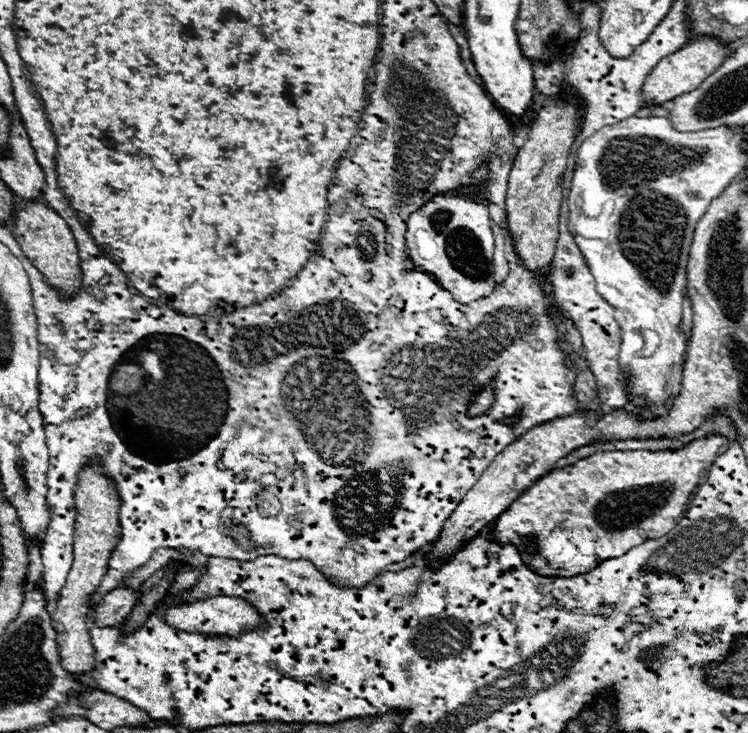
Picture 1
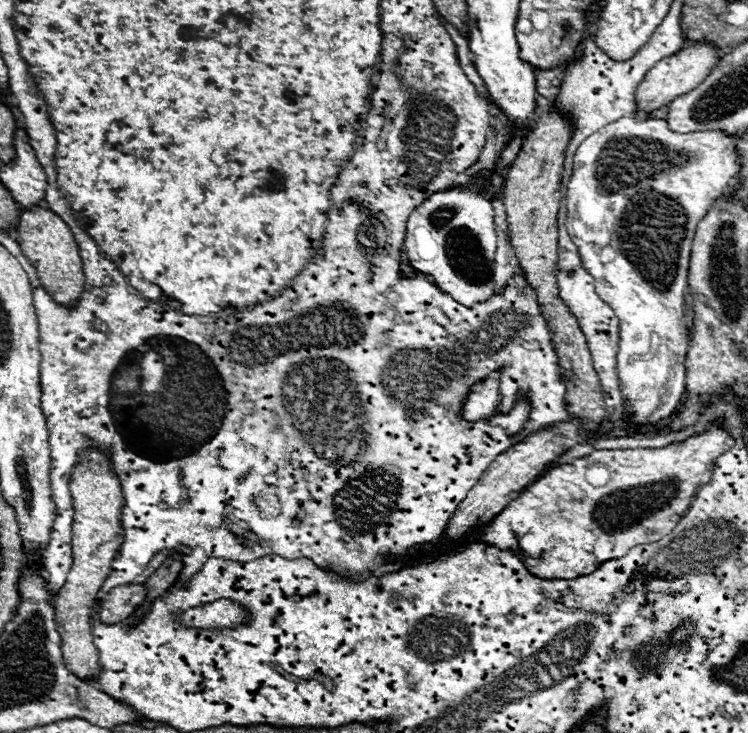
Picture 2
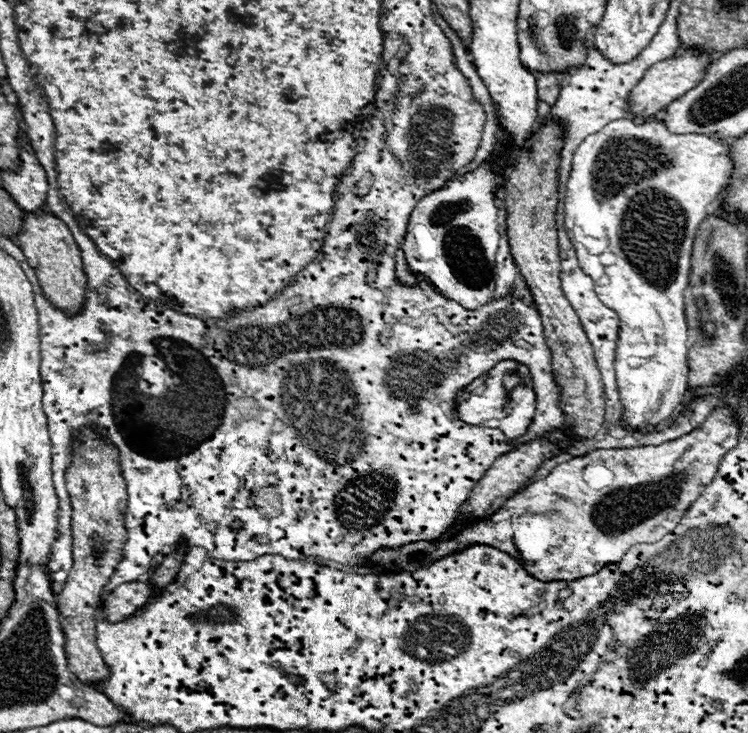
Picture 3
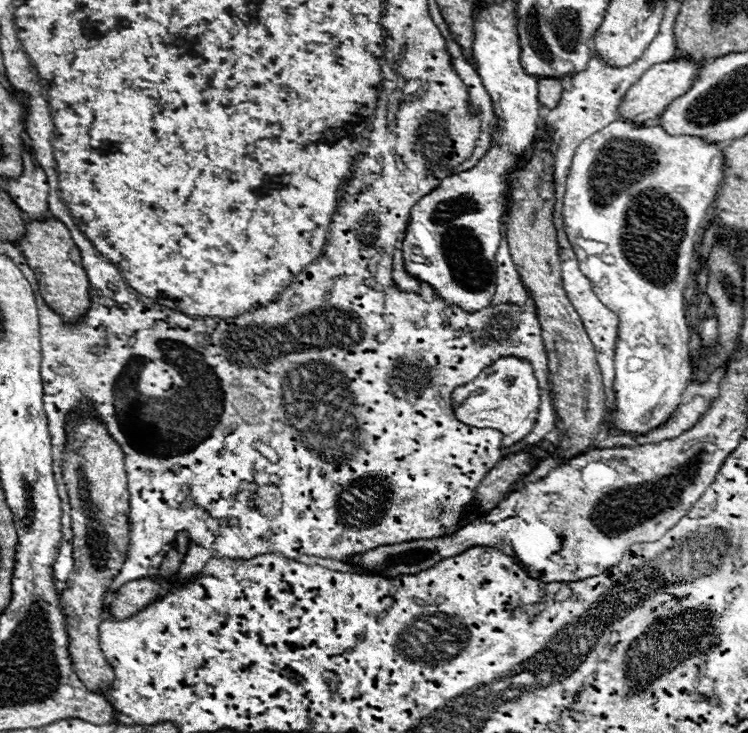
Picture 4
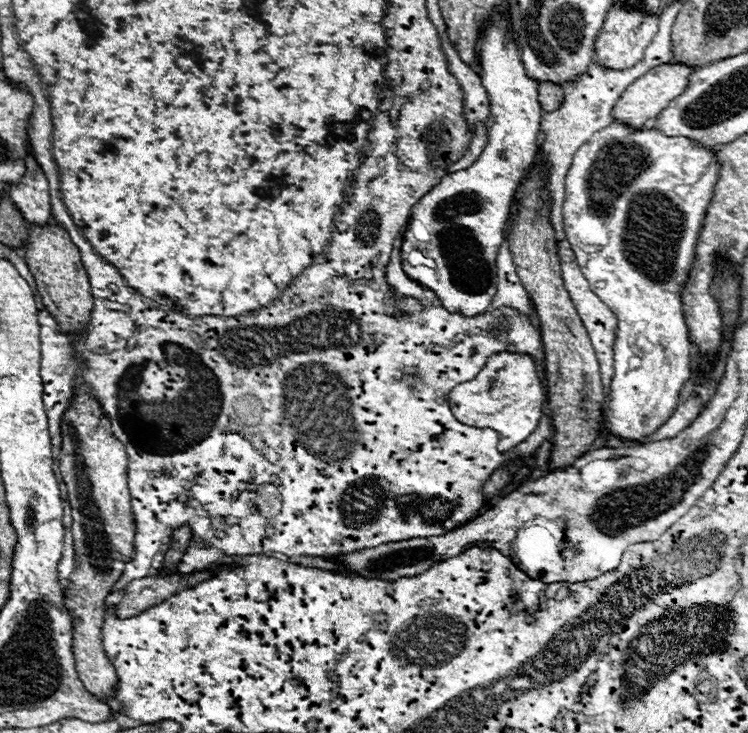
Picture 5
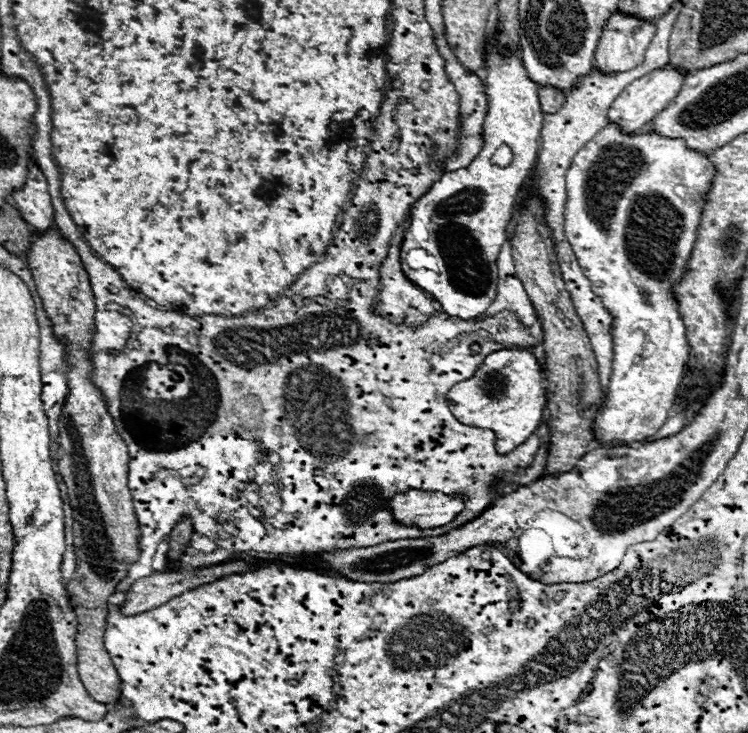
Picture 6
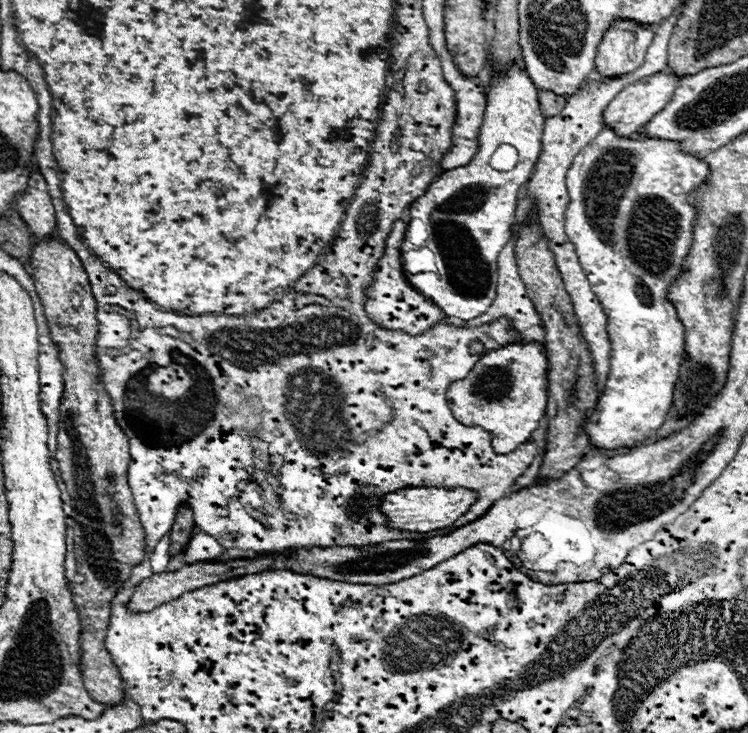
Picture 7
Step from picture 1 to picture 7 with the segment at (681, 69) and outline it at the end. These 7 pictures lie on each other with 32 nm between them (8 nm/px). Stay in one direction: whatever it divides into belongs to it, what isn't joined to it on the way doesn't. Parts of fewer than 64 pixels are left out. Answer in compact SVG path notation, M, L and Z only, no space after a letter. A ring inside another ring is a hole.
M660 72L648 78L642 78L630 86L626 86L604 110L604 126L612 128L618 136L630 138L632 134L638 132L638 128L642 128L654 114L658 114L662 110L662 106L666 106L666 102L672 98L676 84L680 78L668 74L668 72Z

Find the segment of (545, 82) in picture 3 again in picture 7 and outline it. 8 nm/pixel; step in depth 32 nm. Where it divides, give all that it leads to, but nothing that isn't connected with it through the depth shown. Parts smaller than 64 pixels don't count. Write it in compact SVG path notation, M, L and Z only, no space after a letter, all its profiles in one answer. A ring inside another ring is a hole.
M540 90L540 92L538 92L538 102L540 102L540 110L542 110L542 114L548 118L548 116L556 116L556 114L562 112L566 98L562 98L562 96L554 96L554 94L548 94L548 92Z

